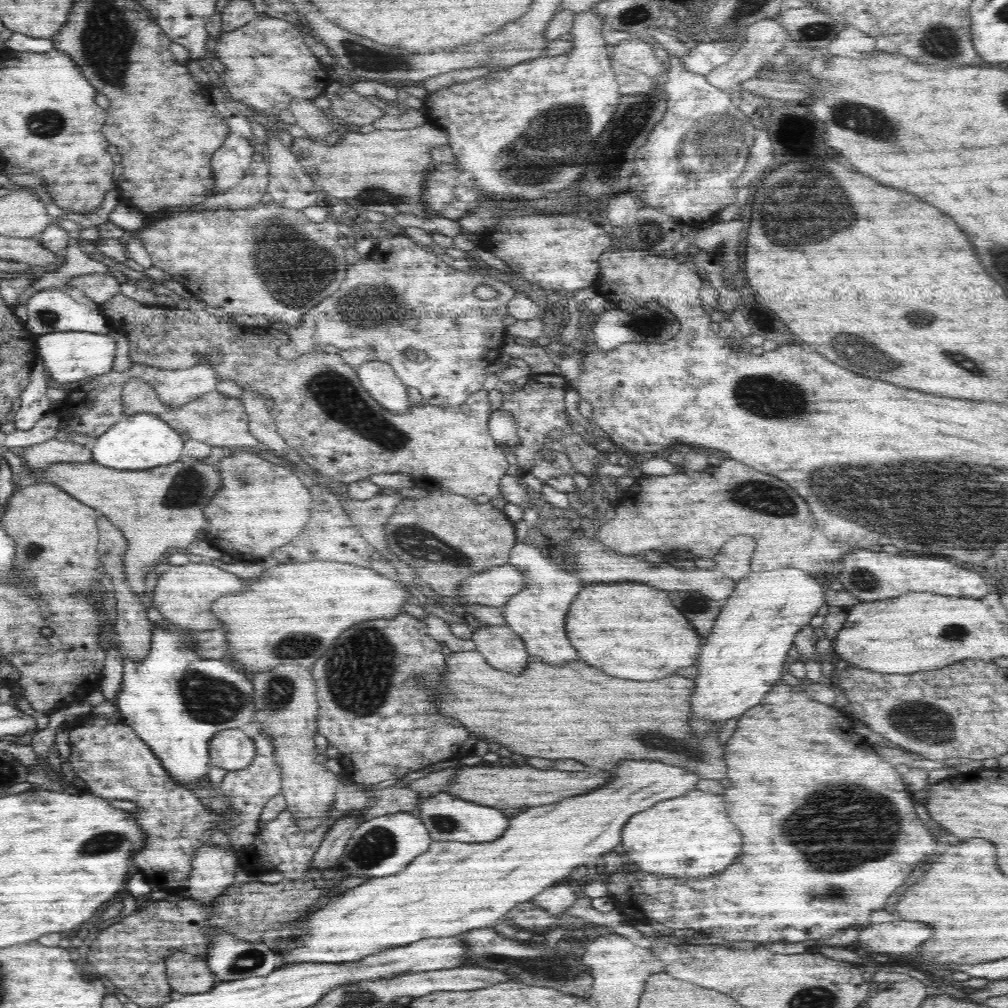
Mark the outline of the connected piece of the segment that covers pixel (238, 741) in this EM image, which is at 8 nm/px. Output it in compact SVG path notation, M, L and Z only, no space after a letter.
M228 728L218 732L209 742L209 768L219 767L227 771L246 769L256 757L256 746L252 736L248 736L241 728Z

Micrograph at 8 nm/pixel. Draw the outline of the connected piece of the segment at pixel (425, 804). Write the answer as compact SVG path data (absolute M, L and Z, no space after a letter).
M445 792L436 793L422 800L419 817L424 827L428 829L430 838L445 843L452 840L458 843L492 842L499 839L509 826L509 818L497 808L479 805Z

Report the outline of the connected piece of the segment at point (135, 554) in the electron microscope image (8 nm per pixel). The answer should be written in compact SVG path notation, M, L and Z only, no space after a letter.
M188 457L180 460L180 462L176 461L175 463L168 463L162 467L154 467L139 471L125 471L108 468L96 462L86 464L82 464L80 462L56 462L56 464L50 464L48 468L42 468L42 470L30 469L28 466L23 465L22 473L24 473L23 475L26 477L24 482L29 480L27 477L30 473L34 473L34 475L36 475L35 482L52 483L60 487L60 489L64 489L64 491L66 491L66 493L70 496L76 497L76 499L80 502L88 504L88 506L92 506L92 508L96 508L100 516L108 516L108 519L114 523L114 526L116 526L118 530L122 531L122 535L124 535L124 537L126 537L126 541L128 541L128 551L125 553L124 558L122 558L122 563L124 563L124 577L126 577L126 581L128 581L128 585L132 587L132 591L134 591L136 595L140 596L142 596L146 590L146 582L144 580L146 578L146 574L148 574L150 570L153 570L159 562L163 561L171 551L175 551L178 548L186 549L189 544L196 541L196 536L198 536L198 534L206 531L210 521L206 519L206 516L204 516L204 508L212 502L212 498L214 498L214 496L218 494L218 490L222 488L222 477L220 477L220 469L218 469L218 467L215 467L213 464L206 464L200 461L200 459Z

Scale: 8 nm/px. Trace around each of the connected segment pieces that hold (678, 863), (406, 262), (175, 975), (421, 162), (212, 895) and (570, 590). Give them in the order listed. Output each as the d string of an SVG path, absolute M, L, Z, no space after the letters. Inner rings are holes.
M694 790L632 816L622 828L626 855L644 872L698 880L724 872L742 852L742 834L728 820L724 795Z
M404 233L400 234L402 236L398 238L377 240L369 255L348 267L344 282L333 296L308 310L300 326L287 328L287 341L282 343L280 356L294 360L315 350L315 346L320 344L340 350L372 349L377 360L387 362L406 386L418 388L426 405L442 409L462 407L468 396L483 389L486 368L504 355L502 346L508 337L506 319L510 318L506 306L517 296L517 292L508 283L494 280L476 270L454 270L430 249ZM478 286L490 286L499 296L493 300L480 300L474 293Z
M172 952L164 960L166 974L172 991L200 994L212 990L218 983L208 963L198 955L188 952Z
M425 124L411 129L390 130L376 129L371 133L348 132L335 145L326 145L322 139L309 137L294 138L291 151L298 159L306 174L312 178L319 190L325 190L331 197L340 199L358 210L366 212L382 212L389 219L396 214L413 214L420 218L432 218L432 213L424 209L422 203L422 186L428 170L434 166L432 150L440 146L448 146L450 137L446 130L432 124Z
M213 844L198 846L192 858L188 883L173 892L176 892L177 898L194 899L203 907L211 907L220 895L236 883L234 871L240 863L232 847L220 850Z
M516 543L510 554L509 564L524 573L524 590L514 594L508 604L504 604L507 625L526 643L529 656L535 656L552 666L564 666L578 660L576 648L566 636L566 614L576 594L582 590L573 571L561 569L558 561L544 556L528 543Z

